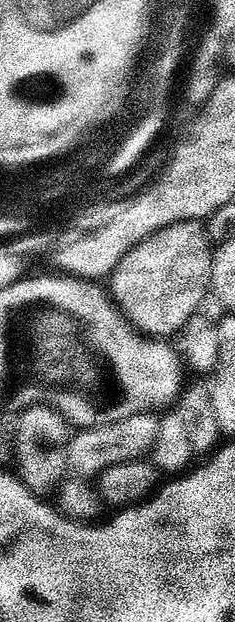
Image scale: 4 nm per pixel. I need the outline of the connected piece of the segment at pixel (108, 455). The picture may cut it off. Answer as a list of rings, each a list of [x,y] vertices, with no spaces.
[[[155,412],[137,413],[124,420],[79,430],[69,443],[67,463],[69,472],[82,479],[97,479],[108,467],[129,461],[141,461],[158,441],[161,416]]]

